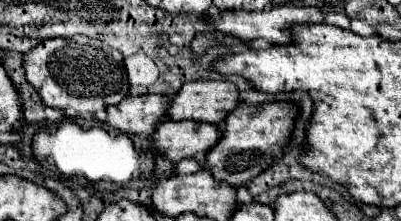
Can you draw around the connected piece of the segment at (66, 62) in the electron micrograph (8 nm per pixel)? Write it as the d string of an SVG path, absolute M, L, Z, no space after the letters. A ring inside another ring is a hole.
M86 35L44 39L24 55L26 79L40 93L42 101L58 109L74 109L78 115L96 113L118 105L128 97L128 77L120 51Z

